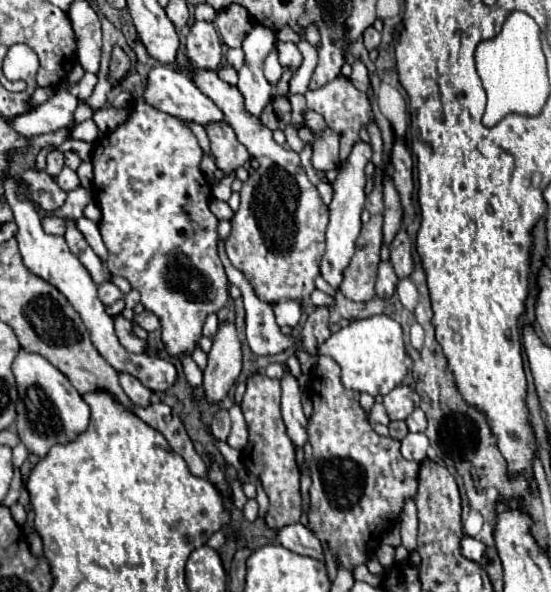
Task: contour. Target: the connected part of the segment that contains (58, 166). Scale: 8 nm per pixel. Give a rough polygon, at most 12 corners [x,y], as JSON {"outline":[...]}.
{"outline":[[58,148],[48,152],[46,172],[52,178],[64,166],[64,154]]}

